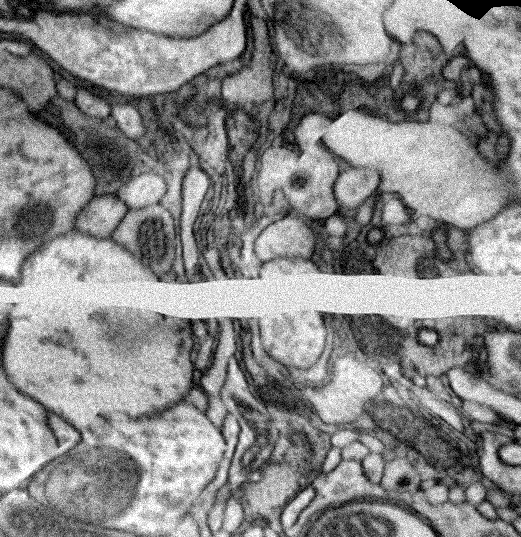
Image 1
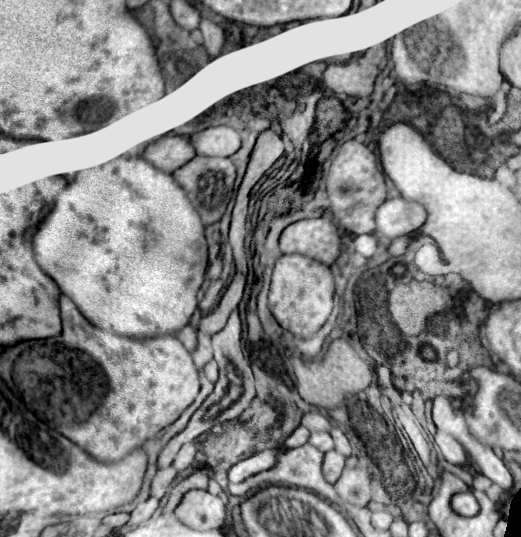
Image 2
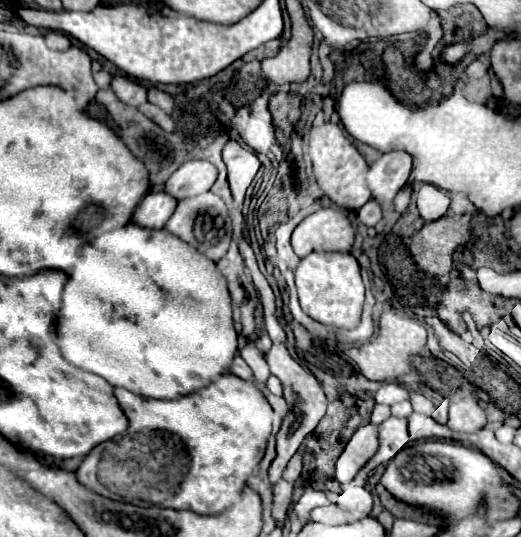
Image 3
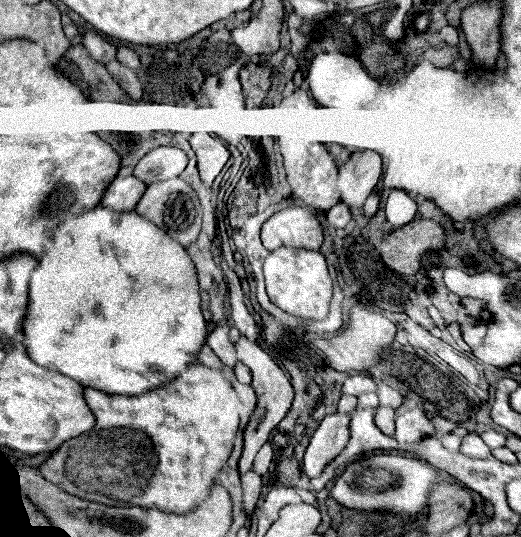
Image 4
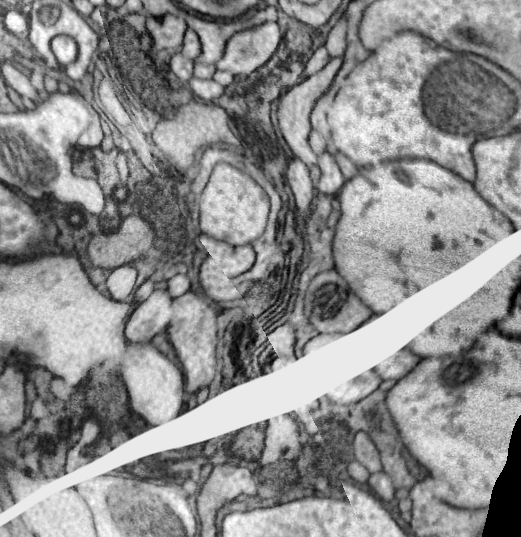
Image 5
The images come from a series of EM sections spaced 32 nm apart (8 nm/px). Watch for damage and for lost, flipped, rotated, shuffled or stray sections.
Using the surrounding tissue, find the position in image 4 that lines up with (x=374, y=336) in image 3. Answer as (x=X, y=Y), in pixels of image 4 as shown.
(x=342, y=327)

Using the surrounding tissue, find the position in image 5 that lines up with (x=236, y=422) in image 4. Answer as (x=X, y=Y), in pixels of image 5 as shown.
(x=337, y=99)

